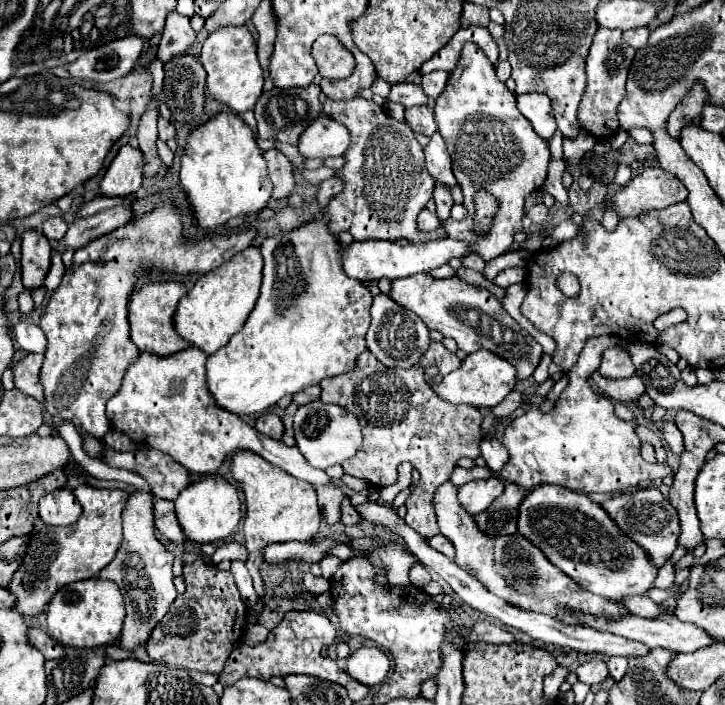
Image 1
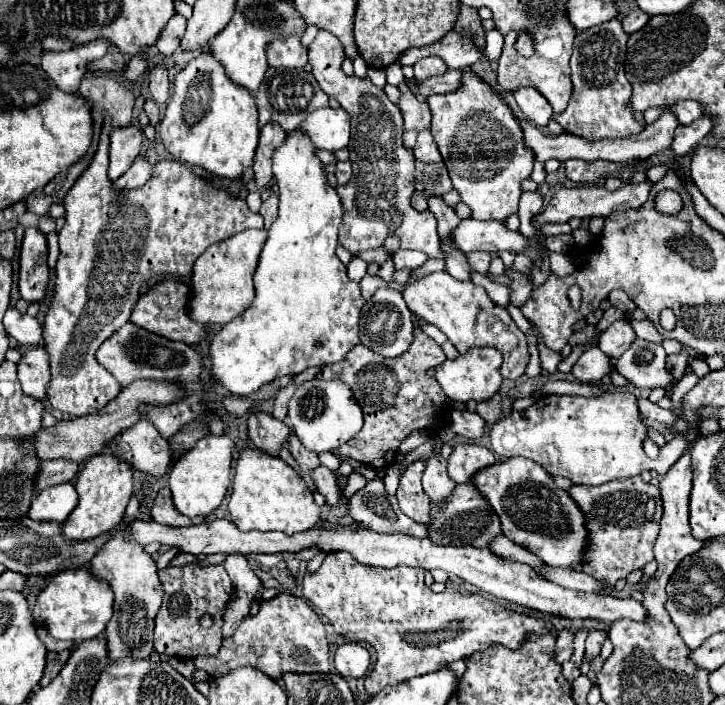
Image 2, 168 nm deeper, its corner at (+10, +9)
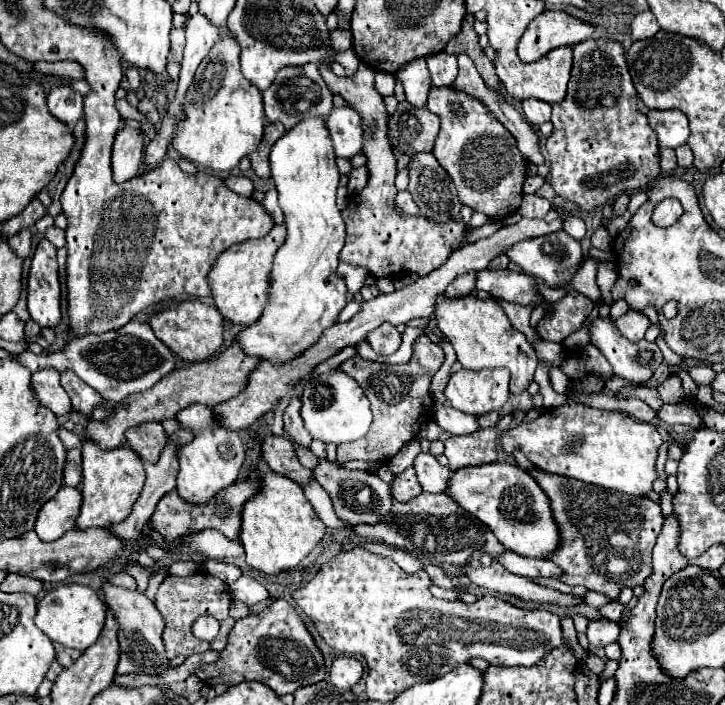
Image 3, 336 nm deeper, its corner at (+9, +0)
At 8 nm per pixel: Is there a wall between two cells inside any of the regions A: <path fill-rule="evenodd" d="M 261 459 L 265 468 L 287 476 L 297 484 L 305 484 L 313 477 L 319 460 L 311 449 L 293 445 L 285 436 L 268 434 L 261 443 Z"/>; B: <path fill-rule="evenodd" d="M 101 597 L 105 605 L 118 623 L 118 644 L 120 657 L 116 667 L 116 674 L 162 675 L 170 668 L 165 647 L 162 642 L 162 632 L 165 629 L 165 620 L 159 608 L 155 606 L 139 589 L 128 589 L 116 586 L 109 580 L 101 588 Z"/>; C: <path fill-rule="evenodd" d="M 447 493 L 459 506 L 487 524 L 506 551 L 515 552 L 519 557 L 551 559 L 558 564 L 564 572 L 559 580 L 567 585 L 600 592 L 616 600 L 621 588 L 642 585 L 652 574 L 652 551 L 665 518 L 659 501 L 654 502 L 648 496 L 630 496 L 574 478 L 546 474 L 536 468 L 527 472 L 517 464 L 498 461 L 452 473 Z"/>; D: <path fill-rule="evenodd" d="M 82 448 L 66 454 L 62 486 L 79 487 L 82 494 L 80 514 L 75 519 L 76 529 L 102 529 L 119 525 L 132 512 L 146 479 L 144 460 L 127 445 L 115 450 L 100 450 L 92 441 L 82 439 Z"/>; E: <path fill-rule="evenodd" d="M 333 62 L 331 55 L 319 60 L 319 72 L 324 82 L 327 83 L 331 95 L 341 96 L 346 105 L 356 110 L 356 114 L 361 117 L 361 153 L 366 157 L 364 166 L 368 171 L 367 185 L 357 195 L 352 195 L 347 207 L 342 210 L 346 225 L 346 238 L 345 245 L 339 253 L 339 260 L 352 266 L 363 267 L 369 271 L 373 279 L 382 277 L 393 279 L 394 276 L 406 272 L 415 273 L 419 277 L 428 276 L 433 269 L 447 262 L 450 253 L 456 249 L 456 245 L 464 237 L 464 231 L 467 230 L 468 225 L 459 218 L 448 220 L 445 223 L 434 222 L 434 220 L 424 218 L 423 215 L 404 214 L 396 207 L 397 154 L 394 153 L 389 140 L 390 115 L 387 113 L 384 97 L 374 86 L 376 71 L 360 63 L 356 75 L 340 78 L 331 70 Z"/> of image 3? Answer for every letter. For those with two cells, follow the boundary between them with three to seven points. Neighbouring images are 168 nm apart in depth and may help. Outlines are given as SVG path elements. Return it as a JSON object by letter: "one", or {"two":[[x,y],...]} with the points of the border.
{"A":{"two":[[297,446],[295,452],[298,461],[311,472]]},"B":"one","C":{"two":[[529,472],[549,498],[554,519],[561,530],[561,544],[550,558]]},"D":{"two":[[80,448],[81,480],[79,486]]},"E":"one"}

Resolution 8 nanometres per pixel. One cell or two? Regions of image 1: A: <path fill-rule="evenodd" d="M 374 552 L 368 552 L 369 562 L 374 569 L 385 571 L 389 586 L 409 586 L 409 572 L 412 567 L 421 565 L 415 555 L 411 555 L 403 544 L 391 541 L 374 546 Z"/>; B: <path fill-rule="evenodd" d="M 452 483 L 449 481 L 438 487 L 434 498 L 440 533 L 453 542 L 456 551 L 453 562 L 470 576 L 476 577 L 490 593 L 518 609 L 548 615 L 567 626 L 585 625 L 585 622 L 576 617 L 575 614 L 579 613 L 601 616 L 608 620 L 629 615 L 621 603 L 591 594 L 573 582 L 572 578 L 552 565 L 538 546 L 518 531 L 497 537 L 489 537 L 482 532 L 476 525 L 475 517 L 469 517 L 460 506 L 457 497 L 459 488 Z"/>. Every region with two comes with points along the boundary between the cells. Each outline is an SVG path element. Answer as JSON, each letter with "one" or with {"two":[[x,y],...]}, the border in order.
{"A":"one","B":"one"}

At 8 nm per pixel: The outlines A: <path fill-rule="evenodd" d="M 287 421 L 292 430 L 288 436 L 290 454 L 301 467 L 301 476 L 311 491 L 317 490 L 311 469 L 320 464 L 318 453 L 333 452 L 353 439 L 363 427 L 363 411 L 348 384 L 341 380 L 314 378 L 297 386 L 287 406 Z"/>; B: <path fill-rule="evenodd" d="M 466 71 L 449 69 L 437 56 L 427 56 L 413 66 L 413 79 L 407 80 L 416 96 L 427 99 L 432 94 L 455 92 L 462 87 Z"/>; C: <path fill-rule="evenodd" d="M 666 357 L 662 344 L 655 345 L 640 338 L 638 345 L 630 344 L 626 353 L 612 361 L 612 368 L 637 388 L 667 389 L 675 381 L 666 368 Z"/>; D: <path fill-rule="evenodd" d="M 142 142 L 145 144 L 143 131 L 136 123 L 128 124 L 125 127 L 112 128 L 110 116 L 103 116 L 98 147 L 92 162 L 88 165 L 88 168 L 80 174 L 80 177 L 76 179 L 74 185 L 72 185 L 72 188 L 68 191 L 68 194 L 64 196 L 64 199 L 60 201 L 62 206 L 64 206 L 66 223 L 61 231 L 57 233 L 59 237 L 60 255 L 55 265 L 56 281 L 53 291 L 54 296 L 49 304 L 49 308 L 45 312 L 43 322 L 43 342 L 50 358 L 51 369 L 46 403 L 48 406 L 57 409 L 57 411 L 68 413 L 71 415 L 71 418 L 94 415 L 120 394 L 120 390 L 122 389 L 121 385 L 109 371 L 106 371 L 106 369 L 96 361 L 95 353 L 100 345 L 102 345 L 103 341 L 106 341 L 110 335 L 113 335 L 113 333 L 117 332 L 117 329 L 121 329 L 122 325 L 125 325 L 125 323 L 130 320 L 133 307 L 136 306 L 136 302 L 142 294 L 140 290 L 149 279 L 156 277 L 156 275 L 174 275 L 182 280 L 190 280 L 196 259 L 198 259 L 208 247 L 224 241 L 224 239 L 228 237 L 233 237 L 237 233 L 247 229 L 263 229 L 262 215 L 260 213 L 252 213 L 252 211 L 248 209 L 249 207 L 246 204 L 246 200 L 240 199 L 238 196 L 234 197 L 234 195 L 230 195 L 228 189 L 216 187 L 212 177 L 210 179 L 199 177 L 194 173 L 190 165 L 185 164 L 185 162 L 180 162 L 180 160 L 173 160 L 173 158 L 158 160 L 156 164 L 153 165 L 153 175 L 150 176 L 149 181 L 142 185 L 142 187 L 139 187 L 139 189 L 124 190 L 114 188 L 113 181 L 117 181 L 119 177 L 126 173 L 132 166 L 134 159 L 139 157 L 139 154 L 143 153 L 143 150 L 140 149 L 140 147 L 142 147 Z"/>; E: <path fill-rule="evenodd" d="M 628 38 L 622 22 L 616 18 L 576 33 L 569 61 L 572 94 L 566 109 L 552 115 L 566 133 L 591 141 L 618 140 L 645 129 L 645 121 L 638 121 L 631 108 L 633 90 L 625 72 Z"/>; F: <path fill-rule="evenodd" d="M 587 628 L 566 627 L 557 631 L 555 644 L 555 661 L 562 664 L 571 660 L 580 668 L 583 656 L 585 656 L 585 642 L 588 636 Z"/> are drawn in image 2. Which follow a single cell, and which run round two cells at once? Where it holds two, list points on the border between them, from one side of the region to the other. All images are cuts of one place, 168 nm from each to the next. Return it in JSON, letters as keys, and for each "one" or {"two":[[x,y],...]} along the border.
{"A":{"two":[[293,431],[294,435],[307,448],[317,453]]},"B":{"two":[[448,70],[438,75],[429,76],[423,81],[417,81],[411,86]]},"C":"one","D":{"two":[[113,128],[109,134],[109,164],[107,168],[107,176],[112,181]]},"E":"one","F":{"two":[[574,629],[572,644],[571,659]]}}

